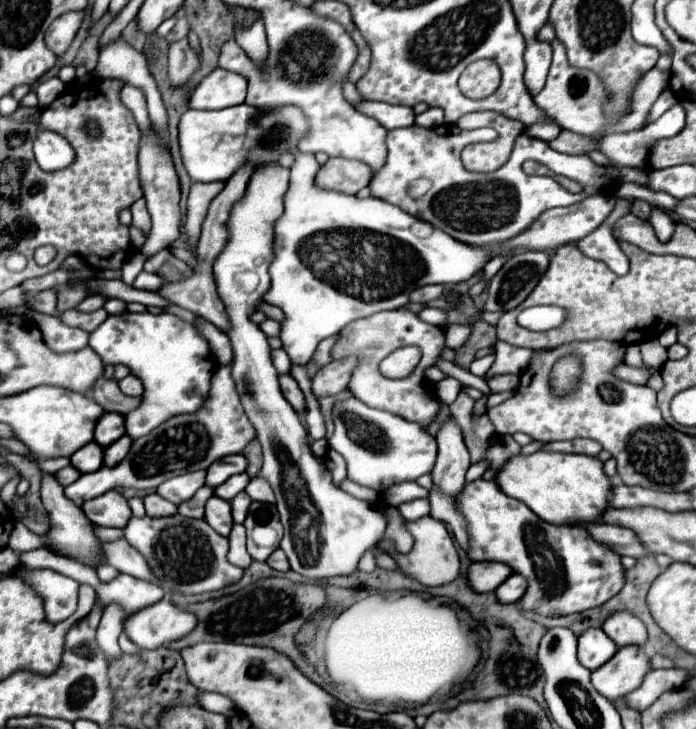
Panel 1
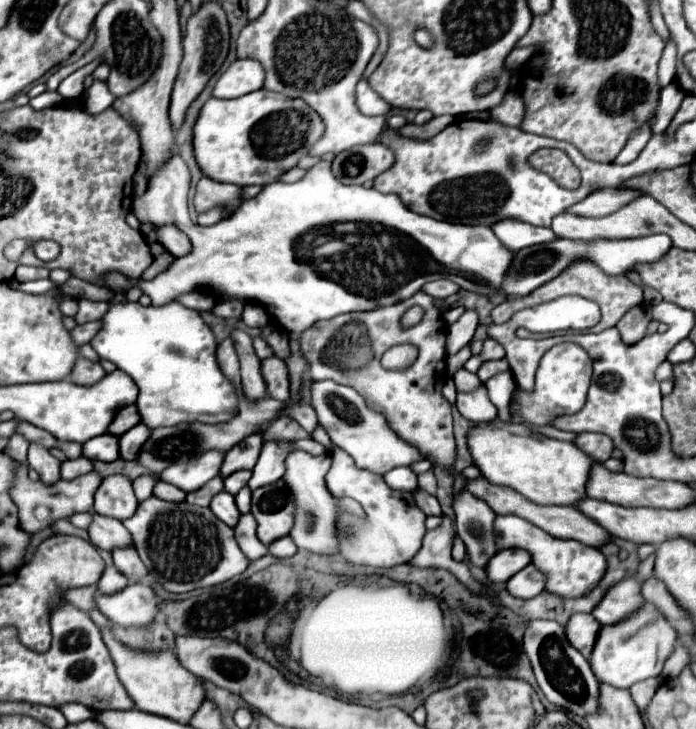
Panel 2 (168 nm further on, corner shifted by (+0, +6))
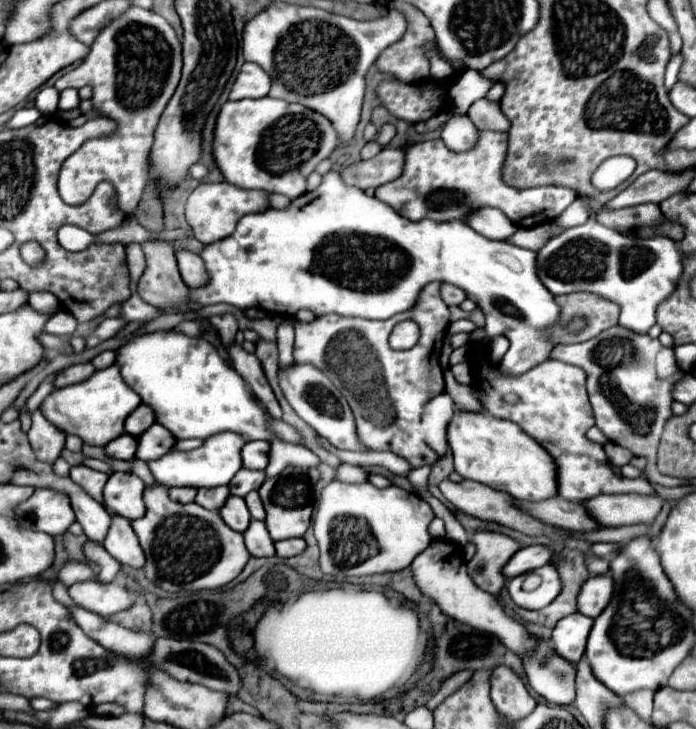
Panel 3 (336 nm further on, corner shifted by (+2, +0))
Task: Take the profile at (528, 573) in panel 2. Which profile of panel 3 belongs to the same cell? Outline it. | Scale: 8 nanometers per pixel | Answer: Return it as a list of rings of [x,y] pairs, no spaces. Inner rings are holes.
[[[544,565],[536,571],[540,575],[540,585],[532,591],[524,591],[522,589],[522,583],[524,583],[524,577],[526,575],[518,575],[514,579],[508,581],[508,591],[510,591],[510,597],[512,601],[522,607],[522,609],[542,609],[546,607],[548,603],[554,601],[554,597],[560,593],[560,577],[558,577],[558,571],[556,567],[552,565]]]

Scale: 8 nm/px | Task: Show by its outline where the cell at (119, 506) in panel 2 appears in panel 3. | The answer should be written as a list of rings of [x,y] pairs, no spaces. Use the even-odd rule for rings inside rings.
[[[112,473],[104,485],[104,507],[128,521],[144,515],[144,483],[134,473]]]

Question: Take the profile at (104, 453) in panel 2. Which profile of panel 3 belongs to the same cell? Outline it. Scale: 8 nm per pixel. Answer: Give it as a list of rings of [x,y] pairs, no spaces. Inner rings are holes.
[[[120,435],[116,441],[110,441],[106,447],[104,447],[106,455],[112,457],[112,459],[122,459],[122,461],[128,461],[134,457],[134,451],[136,451],[136,437],[132,435]]]

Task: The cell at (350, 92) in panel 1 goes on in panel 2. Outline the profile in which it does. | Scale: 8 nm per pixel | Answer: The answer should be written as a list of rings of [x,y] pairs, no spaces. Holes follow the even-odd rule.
[[[361,79],[356,86],[356,104],[360,112],[367,116],[385,115],[395,109],[379,97],[365,79]]]

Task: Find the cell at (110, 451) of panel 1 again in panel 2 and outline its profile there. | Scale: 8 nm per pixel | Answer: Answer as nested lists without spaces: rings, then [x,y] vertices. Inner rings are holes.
[[[140,423],[140,425],[136,425],[134,429],[126,431],[126,433],[120,437],[120,455],[122,455],[122,459],[134,461],[134,459],[138,457],[140,449],[142,449],[142,445],[150,439],[150,433],[152,433],[152,431],[150,431],[144,423]]]

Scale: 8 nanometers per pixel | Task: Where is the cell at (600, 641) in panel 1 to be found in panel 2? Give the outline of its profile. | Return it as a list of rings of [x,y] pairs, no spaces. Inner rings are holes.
[[[574,613],[570,621],[566,623],[566,639],[570,645],[574,645],[576,651],[582,653],[582,657],[590,657],[592,645],[598,637],[600,623],[590,615],[590,613]]]

